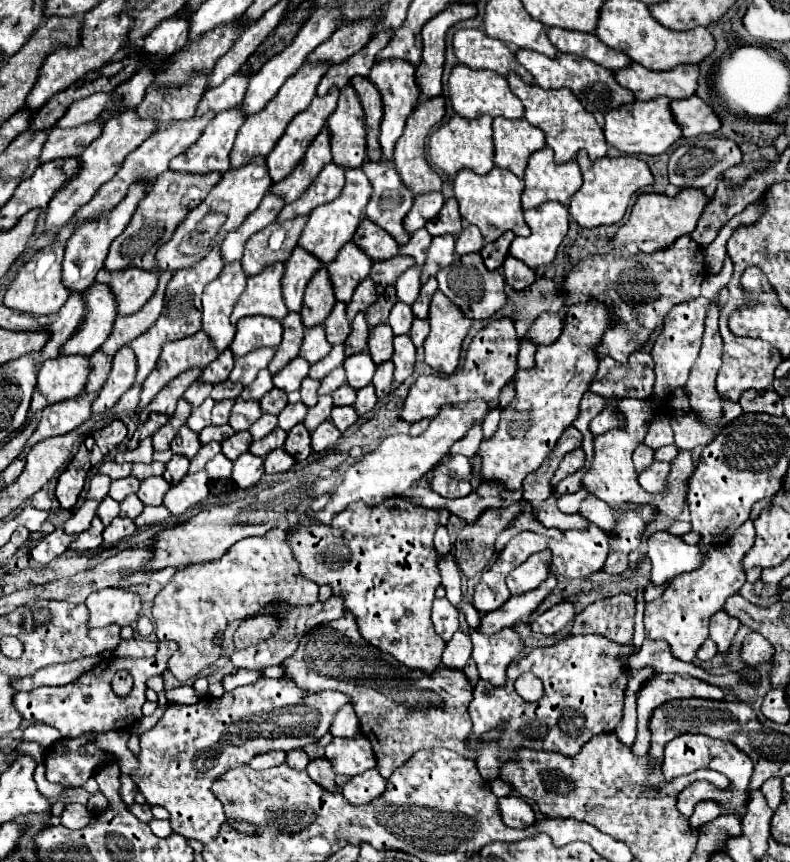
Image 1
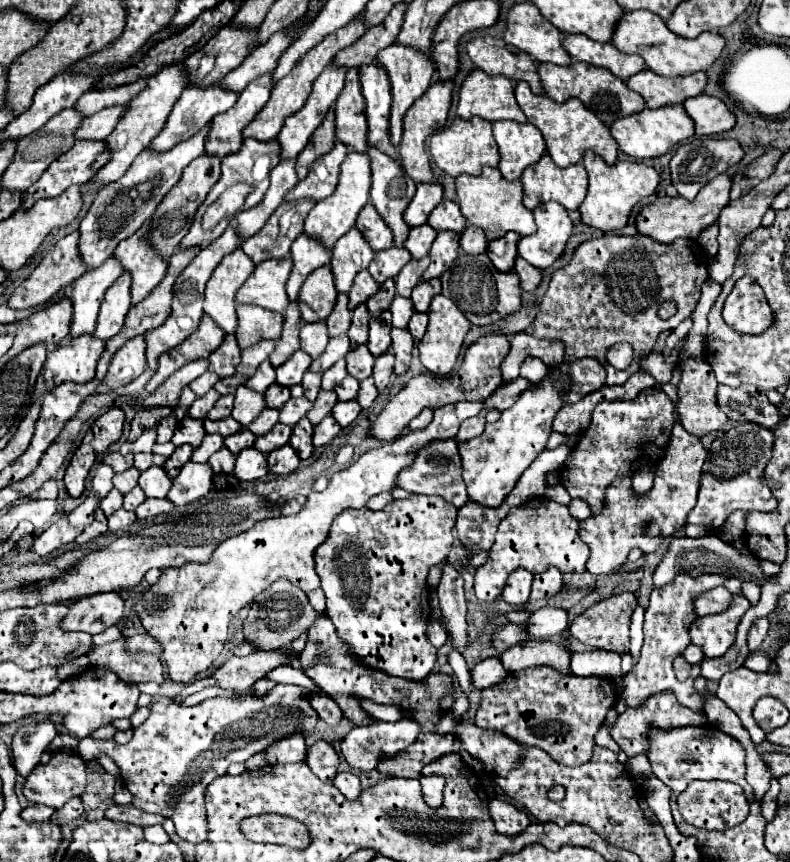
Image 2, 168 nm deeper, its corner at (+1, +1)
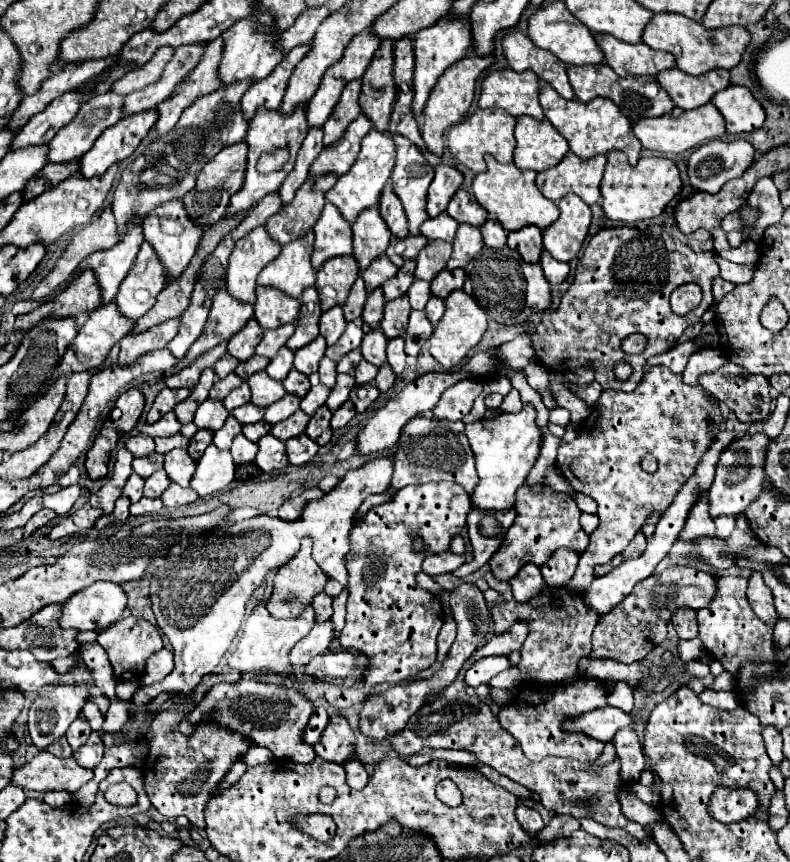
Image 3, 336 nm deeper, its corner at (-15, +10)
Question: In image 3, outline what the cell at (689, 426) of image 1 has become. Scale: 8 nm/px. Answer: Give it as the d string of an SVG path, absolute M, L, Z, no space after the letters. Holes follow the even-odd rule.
M720 348L702 350L698 354L692 354L682 378L684 378L684 382L698 386L698 376L700 374L710 372L714 368L720 368L720 364L724 364L724 362L726 362L726 356L724 356L724 352L720 352Z

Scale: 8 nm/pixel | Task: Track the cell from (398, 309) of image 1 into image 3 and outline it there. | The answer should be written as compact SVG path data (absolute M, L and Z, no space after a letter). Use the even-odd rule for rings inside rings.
M414 280L412 288L408 290L408 298L410 298L410 306L414 310L424 310L426 302L430 300L430 282L424 280Z

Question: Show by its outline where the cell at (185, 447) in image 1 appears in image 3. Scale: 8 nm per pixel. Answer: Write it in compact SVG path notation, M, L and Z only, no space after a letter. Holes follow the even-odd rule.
M204 400L194 416L194 424L198 428L208 428L208 430L218 430L224 426L228 418L228 410L224 408L224 404L220 400Z

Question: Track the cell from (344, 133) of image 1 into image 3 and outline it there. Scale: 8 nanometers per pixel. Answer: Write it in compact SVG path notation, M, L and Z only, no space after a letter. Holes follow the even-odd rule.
M382 40L380 48L376 50L366 74L362 76L362 92L360 92L360 106L362 112L372 120L376 130L386 130L388 120L392 114L392 104L396 102L396 82L392 80L392 44L394 40Z

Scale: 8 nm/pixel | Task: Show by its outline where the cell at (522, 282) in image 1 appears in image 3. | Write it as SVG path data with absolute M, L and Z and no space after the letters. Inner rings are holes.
M548 250L542 252L540 266L542 266L544 276L546 276L546 280L548 280L550 284L560 284L560 282L564 282L564 280L568 278L568 274L570 274L570 266L568 266L566 262L554 260Z

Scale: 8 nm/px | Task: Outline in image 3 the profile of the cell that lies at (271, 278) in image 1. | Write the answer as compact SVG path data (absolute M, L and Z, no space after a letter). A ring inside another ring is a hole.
M312 230L304 238L284 244L278 258L258 274L258 284L278 288L292 298L300 298L302 290L312 286L316 280L316 270L310 264L312 246Z

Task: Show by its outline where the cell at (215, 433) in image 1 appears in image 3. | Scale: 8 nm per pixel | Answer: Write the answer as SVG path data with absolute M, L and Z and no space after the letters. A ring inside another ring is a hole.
M244 404L236 410L230 412L234 418L238 418L240 424L252 424L252 422L258 422L264 418L264 408L260 406L254 406L254 404Z

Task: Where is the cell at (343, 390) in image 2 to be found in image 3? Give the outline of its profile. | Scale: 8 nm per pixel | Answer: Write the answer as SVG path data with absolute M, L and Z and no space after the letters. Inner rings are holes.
M362 360L358 366L356 366L356 372L354 372L354 378L356 378L356 384L368 384L368 382L374 382L378 374L378 368L366 360Z

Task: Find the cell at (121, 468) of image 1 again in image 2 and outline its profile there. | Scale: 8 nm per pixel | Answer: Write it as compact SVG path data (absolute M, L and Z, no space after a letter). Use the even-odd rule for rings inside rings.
M108 453L102 457L102 461L106 465L110 465L114 469L114 473L122 473L126 469L132 467L132 455L120 455L120 453Z

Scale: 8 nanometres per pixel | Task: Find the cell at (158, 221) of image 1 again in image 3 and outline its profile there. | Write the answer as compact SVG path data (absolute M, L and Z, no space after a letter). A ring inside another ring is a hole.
M238 142L232 144L228 148L222 148L200 172L198 180L196 180L196 188L192 192L188 192L188 196L182 198L190 218L194 218L198 224L202 226L210 226L214 222L218 222L226 208L228 208L228 200L232 196L232 192L240 190L240 184L244 184L244 168L246 168L246 152L248 146L246 142Z

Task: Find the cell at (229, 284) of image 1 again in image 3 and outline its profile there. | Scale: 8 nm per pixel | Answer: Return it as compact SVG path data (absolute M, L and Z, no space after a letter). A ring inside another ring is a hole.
M264 226L254 228L242 240L236 242L230 264L226 288L228 292L242 302L256 302L256 276L260 270L280 254L280 244L272 240Z

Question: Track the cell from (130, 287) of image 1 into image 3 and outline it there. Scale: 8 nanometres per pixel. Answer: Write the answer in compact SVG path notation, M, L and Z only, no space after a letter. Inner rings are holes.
M170 200L170 202L164 202L160 204L158 208L154 208L142 222L142 228L144 228L144 238L152 244L152 248L158 252L162 264L168 268L168 274L172 278L178 278L184 268L188 266L188 262L192 260L192 256L196 254L196 248L198 248L198 242L202 238L202 232L204 228L194 222L188 212L184 210L184 204L182 200Z

